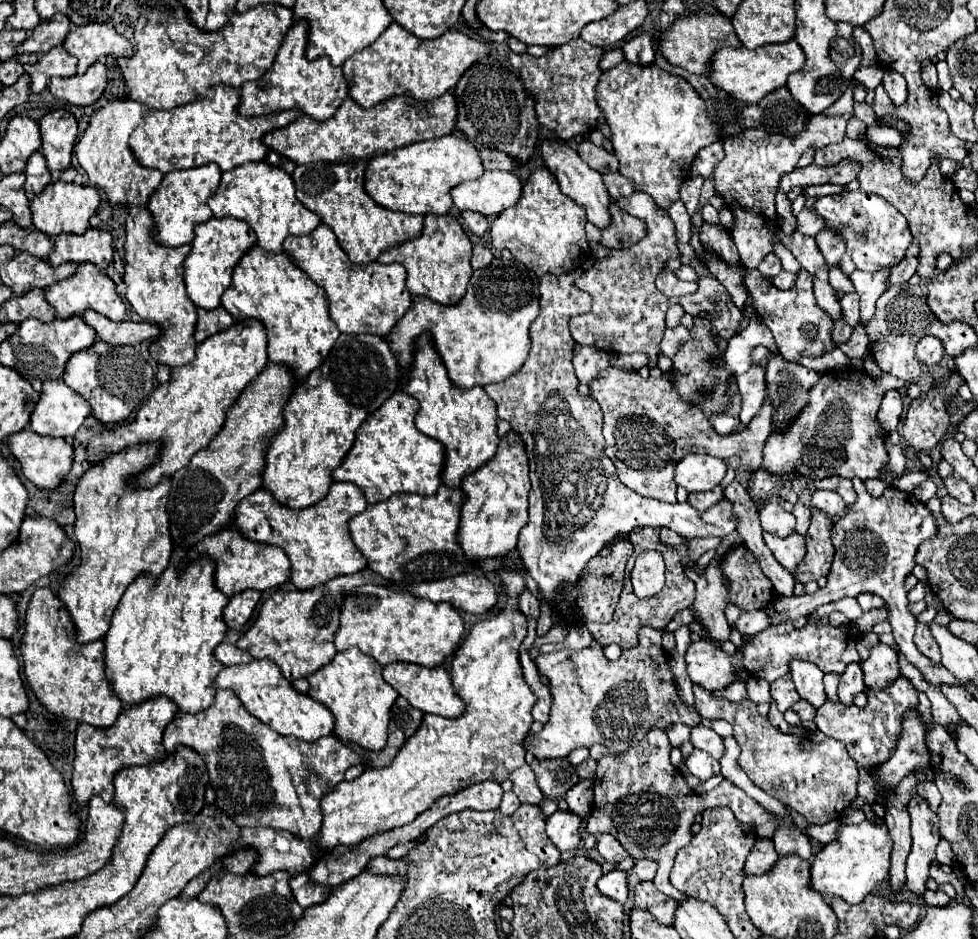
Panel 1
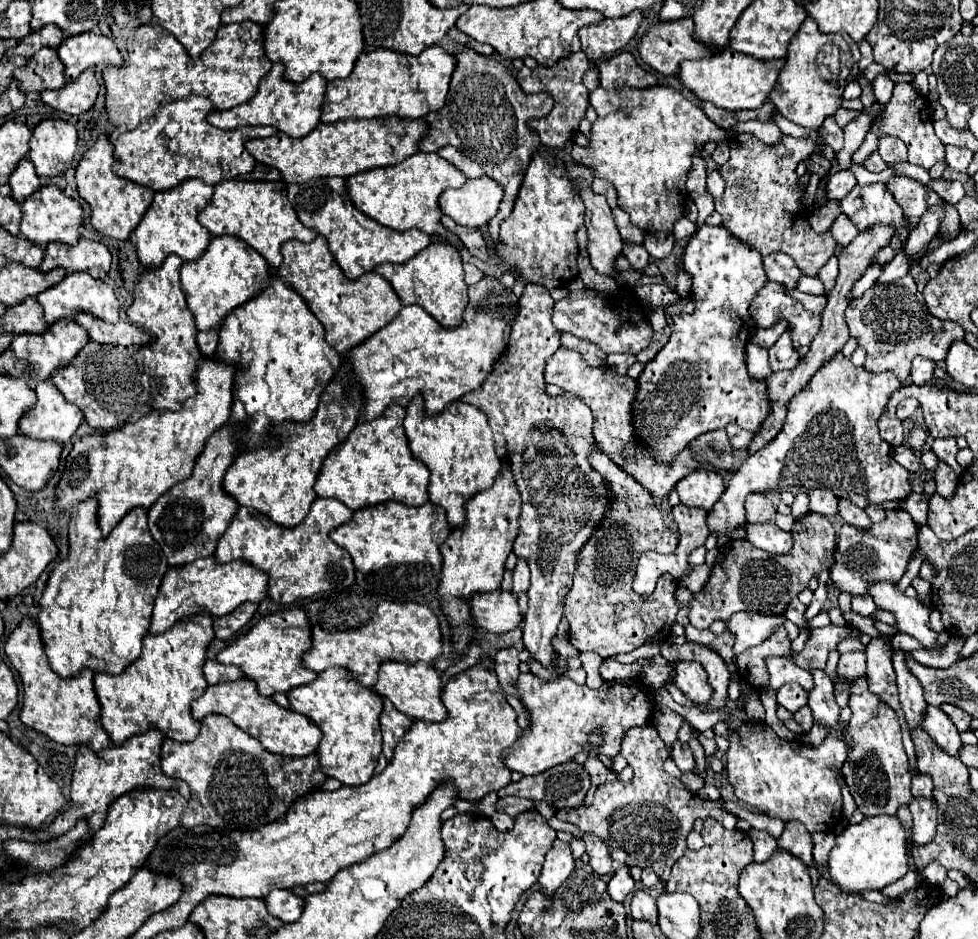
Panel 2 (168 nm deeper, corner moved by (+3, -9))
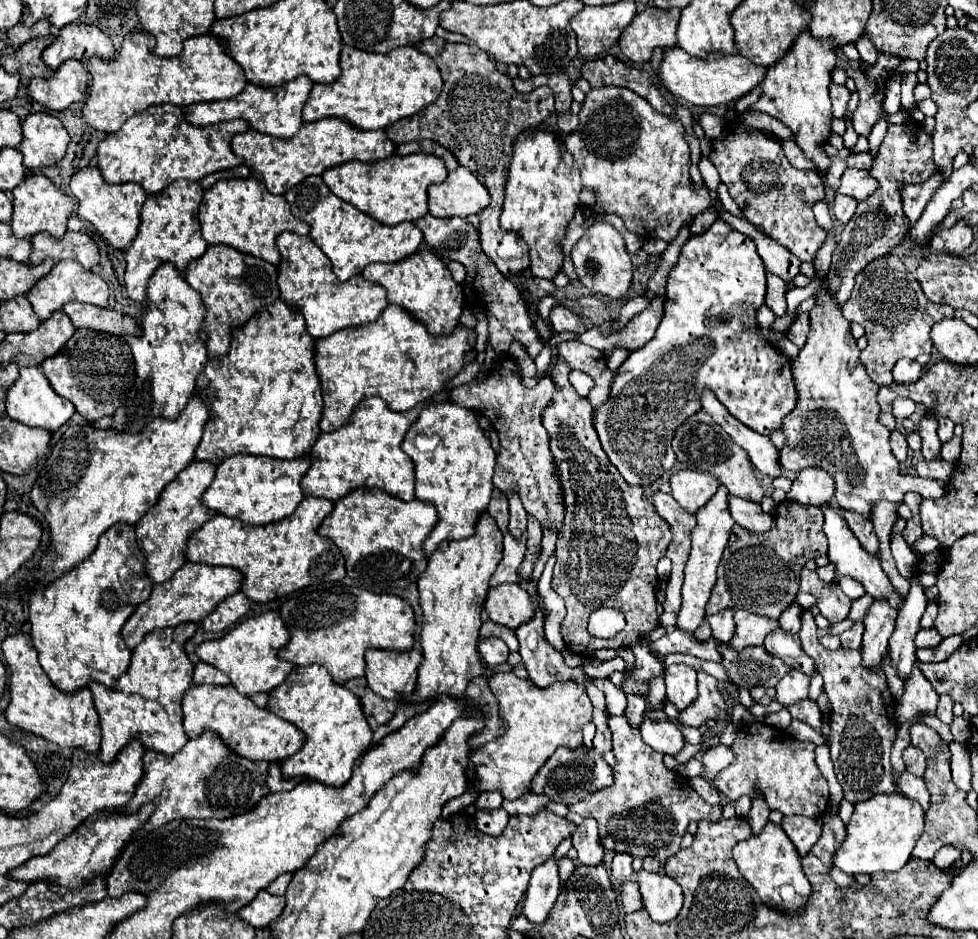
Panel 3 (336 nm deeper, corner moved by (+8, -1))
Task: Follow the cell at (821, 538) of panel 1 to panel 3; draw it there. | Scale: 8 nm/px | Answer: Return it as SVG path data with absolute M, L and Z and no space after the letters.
M783 501L773 509L773 519L775 525L767 533L753 533L739 525L731 529L729 543L717 567L717 583L707 603L707 615L713 615L723 609L747 609L755 615L779 619L781 613L795 601L795 595L799 593L799 573L807 559L827 555L827 539L823 535L823 511L819 511L819 507Z

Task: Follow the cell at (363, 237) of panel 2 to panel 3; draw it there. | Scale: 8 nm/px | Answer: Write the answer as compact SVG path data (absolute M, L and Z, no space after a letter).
M307 177L303 185L287 191L285 199L291 205L293 215L299 219L303 217L303 221L311 225L311 239L331 259L333 273L341 281L359 275L367 263L397 263L407 255L413 255L423 241L423 233L411 221L393 227L383 225L333 195L321 177Z

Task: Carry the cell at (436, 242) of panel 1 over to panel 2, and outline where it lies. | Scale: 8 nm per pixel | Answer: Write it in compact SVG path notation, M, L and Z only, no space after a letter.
M430 241L430 245L422 249L418 255L414 255L414 259L408 259L402 265L382 263L374 271L390 281L402 305L416 303L424 307L424 311L428 311L444 327L460 325L462 311L468 303L468 295L466 295L466 283L464 283L462 257L454 245L446 241Z

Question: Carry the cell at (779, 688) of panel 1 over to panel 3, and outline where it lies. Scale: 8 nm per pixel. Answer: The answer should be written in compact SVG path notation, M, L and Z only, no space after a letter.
M789 671L779 683L777 683L777 697L775 701L779 701L783 707L789 707L801 699L807 697L809 693L809 677L799 673L799 671Z

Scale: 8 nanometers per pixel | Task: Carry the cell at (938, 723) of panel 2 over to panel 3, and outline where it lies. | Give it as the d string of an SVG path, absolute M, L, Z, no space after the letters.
M915 661L911 675L905 679L905 693L897 701L897 707L895 707L897 723L911 721L923 713L935 713L937 699L939 695L935 693L935 689L931 687L923 671L919 669L919 661Z

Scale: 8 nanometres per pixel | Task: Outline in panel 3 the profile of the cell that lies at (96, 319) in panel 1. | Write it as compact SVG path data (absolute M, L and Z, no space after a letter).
M71 301L61 307L61 311L71 319L75 327L87 327L95 331L105 331L113 335L139 335L139 323L115 309L103 309L79 301Z

